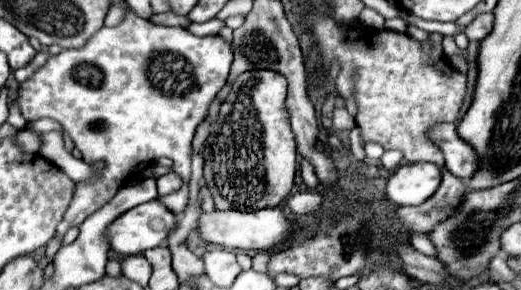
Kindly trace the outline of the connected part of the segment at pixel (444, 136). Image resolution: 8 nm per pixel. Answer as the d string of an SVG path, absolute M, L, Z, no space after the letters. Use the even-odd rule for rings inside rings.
M433 124L429 130L429 140L433 140L445 156L445 168L461 178L469 180L477 168L477 154L469 144L465 144L455 130L455 124Z

